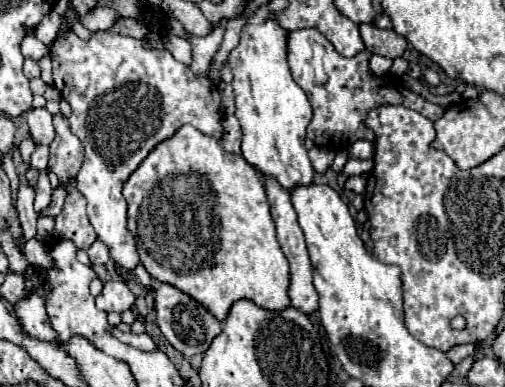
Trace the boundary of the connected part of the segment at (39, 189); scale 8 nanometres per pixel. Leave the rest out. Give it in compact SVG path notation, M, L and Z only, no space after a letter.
M48 170L40 172L40 178L38 178L38 184L36 184L34 190L36 190L34 210L36 210L36 214L42 214L42 210L48 208L50 200L52 200L52 186L50 186L50 180L48 180Z

